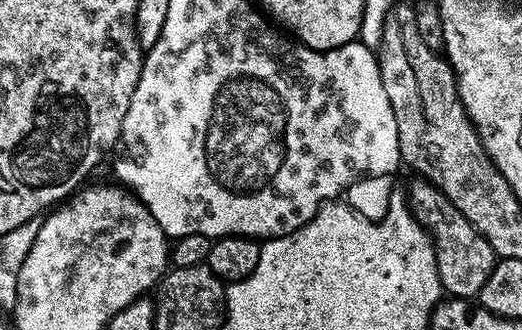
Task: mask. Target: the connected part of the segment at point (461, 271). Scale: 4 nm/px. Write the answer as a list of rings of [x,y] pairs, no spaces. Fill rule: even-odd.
[[[413,179],[407,188],[407,204],[413,218],[427,230],[433,241],[442,290],[453,299],[480,298],[483,283],[487,283],[493,266],[499,260],[491,243],[487,243],[487,239],[483,239],[483,235],[467,223],[463,211],[459,211],[459,207],[455,207],[455,203],[451,203],[447,195],[443,195],[443,191],[436,189],[429,181]]]

